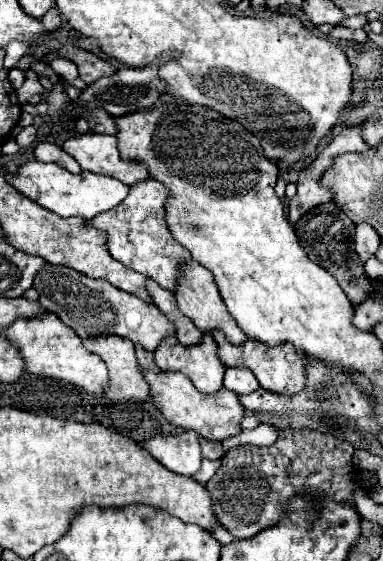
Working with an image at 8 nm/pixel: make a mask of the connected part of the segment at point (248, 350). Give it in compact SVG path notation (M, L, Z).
M212 332L214 334L214 340L218 342L218 348L220 348L220 360L224 366L240 366L240 368L248 368L252 370L252 374L258 378L260 386L272 394L300 394L304 388L306 388L306 360L300 352L292 350L290 344L284 344L284 346L276 346L276 348L268 348L256 340L246 340L244 346L234 346L230 344L222 332Z

